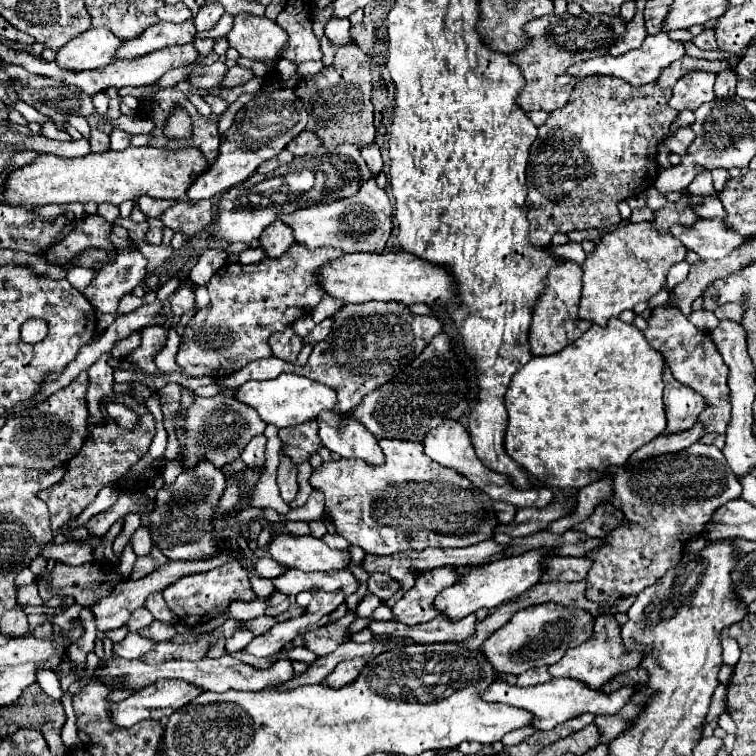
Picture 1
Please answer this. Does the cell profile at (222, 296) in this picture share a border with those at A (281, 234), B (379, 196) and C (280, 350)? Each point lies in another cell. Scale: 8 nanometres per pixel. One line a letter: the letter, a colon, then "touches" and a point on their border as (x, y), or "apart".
A: touches (282, 254)
B: touches (319, 247)
C: touches (272, 334)

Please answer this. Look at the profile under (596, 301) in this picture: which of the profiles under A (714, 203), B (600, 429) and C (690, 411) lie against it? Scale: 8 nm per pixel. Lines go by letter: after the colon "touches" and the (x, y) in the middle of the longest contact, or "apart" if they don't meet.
A: touches (689, 205)
B: touches (606, 322)
C: apart

